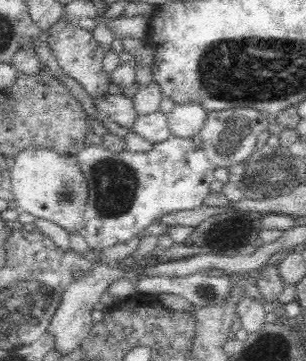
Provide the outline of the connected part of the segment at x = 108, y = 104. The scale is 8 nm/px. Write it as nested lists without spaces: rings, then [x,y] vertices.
[[[104,94],[94,98],[92,103],[100,115],[115,121],[120,127],[131,129],[137,119],[133,101],[127,96]]]

